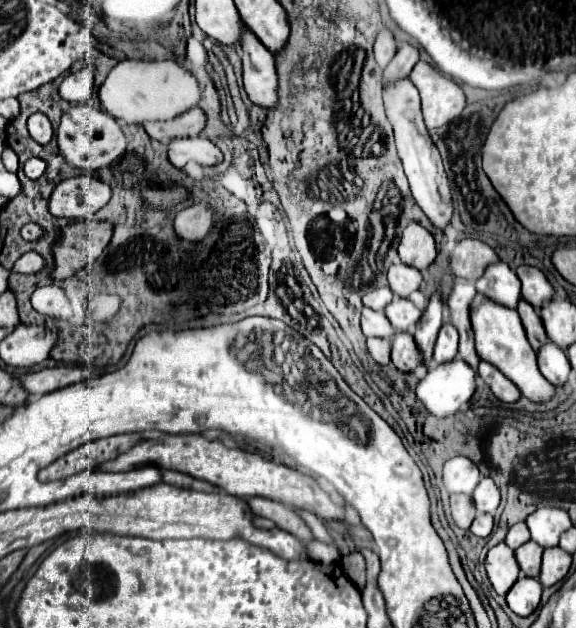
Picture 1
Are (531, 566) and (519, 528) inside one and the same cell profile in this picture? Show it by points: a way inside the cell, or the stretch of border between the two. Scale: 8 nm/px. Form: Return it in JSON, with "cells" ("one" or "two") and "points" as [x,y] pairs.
{"cells":"two","points":[[514,550],[518,549],[518,547],[521,547],[522,545],[524,545],[524,543],[527,543],[529,540],[531,540]]}

